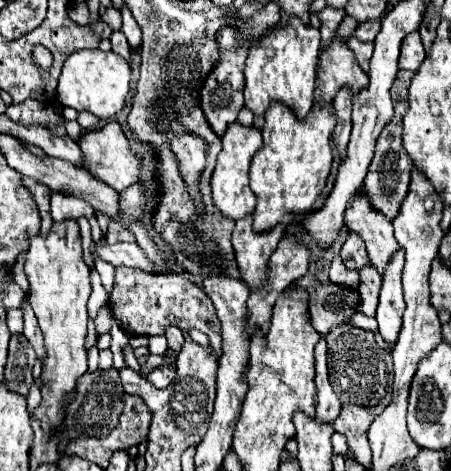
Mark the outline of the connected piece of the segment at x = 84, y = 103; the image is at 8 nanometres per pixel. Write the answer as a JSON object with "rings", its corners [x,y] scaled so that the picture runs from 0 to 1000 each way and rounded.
{"rings":[[[169,106],[160,110],[133,157],[133,178],[129,178],[129,217],[137,225],[155,225],[164,234],[195,234],[208,246],[239,255],[248,251],[279,212],[279,200],[288,191],[288,136],[257,110],[239,106]]]}

